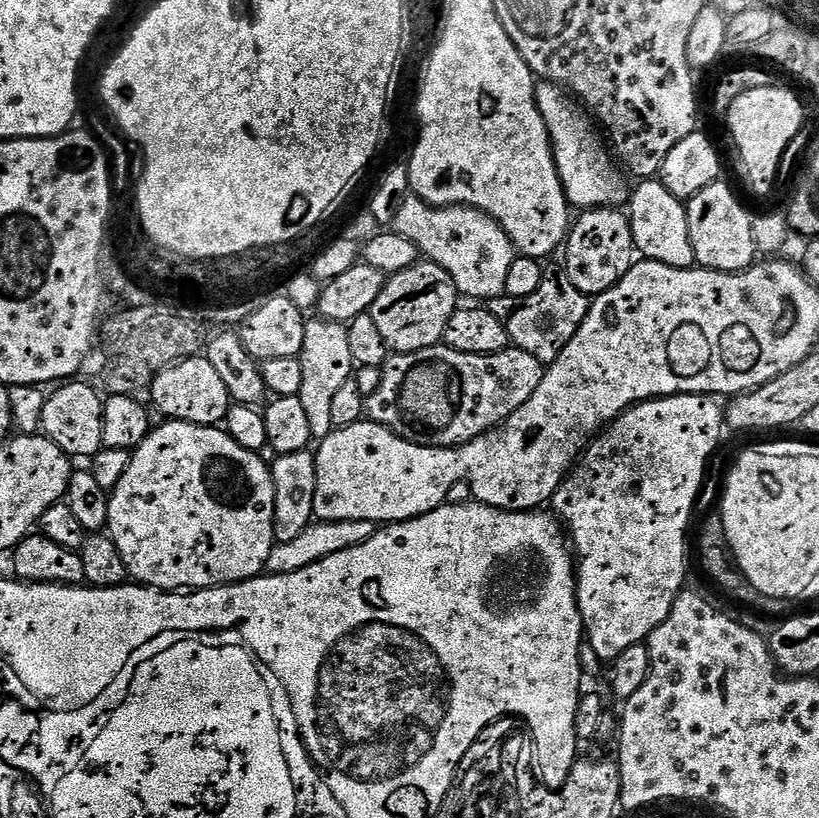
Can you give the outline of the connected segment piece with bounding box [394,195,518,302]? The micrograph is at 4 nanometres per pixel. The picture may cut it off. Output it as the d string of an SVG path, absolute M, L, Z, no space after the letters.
M409 195L400 205L394 231L412 240L431 263L442 266L442 270L450 274L461 297L469 296L472 302L487 302L504 296L506 274L518 253L500 223L485 212L462 204L455 204L453 208L436 208Z

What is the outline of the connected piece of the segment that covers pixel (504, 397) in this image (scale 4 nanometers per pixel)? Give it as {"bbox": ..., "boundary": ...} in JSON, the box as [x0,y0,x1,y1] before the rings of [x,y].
{"bbox":[366,343,545,448],"boundary":[[[443,343],[433,348],[423,348],[417,352],[401,352],[389,355],[388,361],[380,369],[382,382],[378,390],[366,397],[366,416],[375,424],[386,426],[404,440],[409,440],[431,448],[458,448],[460,445],[491,432],[503,424],[518,406],[530,402],[530,394],[538,390],[544,377],[545,365],[534,354],[509,346],[498,354],[466,354]]]}

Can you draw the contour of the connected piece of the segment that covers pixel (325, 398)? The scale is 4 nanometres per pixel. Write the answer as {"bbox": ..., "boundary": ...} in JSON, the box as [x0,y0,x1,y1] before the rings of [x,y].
{"bbox":[298,319,354,442],"boundary":[[[309,319],[306,323],[306,338],[302,338],[302,350],[298,357],[302,366],[302,390],[299,397],[310,421],[312,439],[319,442],[326,439],[334,431],[334,421],[332,411],[330,411],[332,400],[336,397],[338,389],[348,380],[353,379],[354,365],[350,354],[350,334],[347,327],[333,320],[315,319]]]}

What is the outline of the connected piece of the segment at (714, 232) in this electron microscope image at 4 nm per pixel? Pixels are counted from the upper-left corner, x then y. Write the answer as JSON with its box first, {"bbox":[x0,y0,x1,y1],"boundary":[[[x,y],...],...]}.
{"bbox":[687,183,758,272],"boundary":[[[724,183],[706,186],[706,190],[687,201],[690,242],[699,267],[715,272],[745,272],[758,260],[752,229],[753,213],[744,209],[743,202],[732,193],[731,186]]]}

